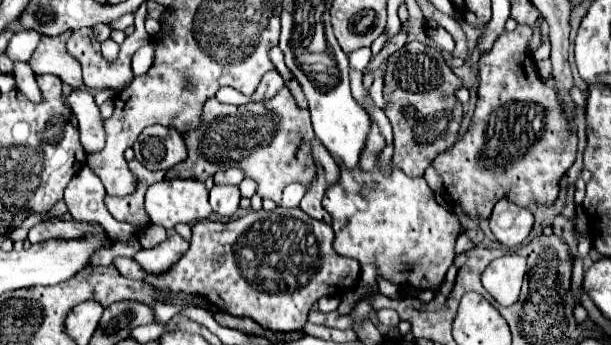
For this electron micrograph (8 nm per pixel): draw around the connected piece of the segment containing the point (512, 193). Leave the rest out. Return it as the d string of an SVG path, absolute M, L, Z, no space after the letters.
M518 25L512 32L504 30L492 46L492 50L480 56L478 102L470 128L462 136L462 140L456 140L456 144L448 152L442 152L432 162L432 166L444 182L446 196L454 204L454 208L478 222L488 220L494 204L502 198L510 198L514 204L526 208L530 204L552 206L560 194L560 180L576 160L576 126L572 126L572 120L566 116L566 108L560 102L558 94L552 88L548 88L538 76L538 70L526 46L528 40L532 40L532 34L532 28L527 25Z

